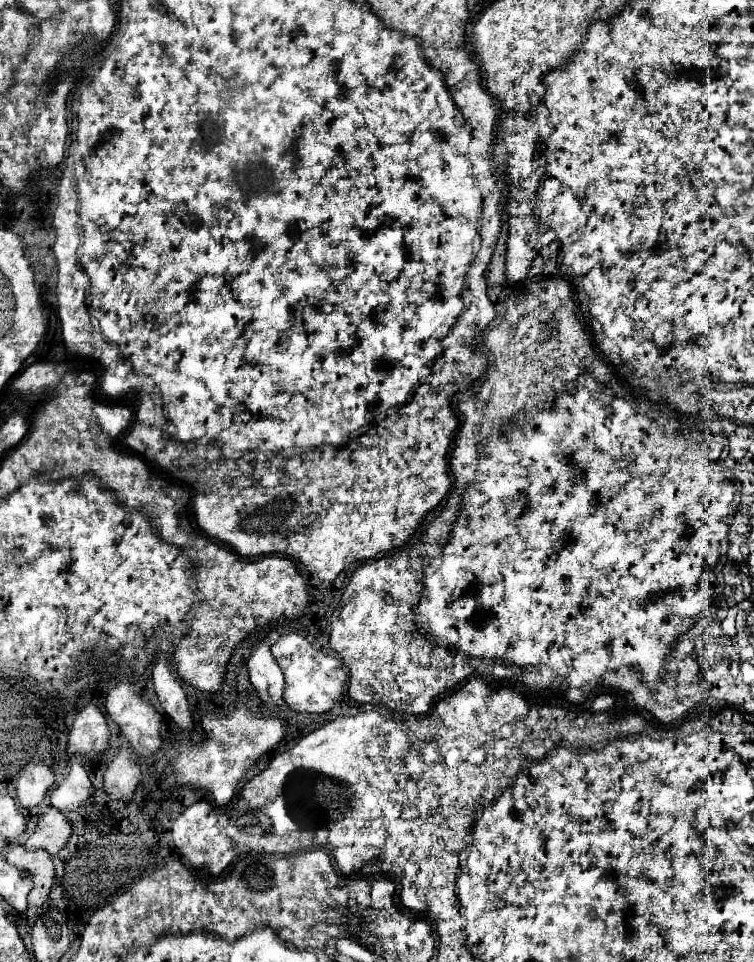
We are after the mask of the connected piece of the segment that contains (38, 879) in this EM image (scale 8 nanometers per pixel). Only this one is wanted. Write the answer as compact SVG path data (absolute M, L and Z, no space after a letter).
M17 845L7 853L7 861L9 865L17 869L25 869L33 875L33 889L29 893L29 905L43 905L55 877L51 855L41 849L25 851L21 845Z

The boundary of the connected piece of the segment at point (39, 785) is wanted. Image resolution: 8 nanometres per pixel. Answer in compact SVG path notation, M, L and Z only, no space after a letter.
M41 763L25 765L17 777L19 805L27 809L37 807L43 801L47 789L53 785L53 781L55 777L47 765L41 765Z

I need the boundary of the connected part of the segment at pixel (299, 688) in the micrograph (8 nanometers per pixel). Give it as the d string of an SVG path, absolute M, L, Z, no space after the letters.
M301 633L281 635L279 641L271 645L271 653L277 659L279 667L283 669L285 675L283 699L291 709L301 713L325 713L335 705L347 681L347 673L339 659L323 655L321 651L313 649L311 643Z

